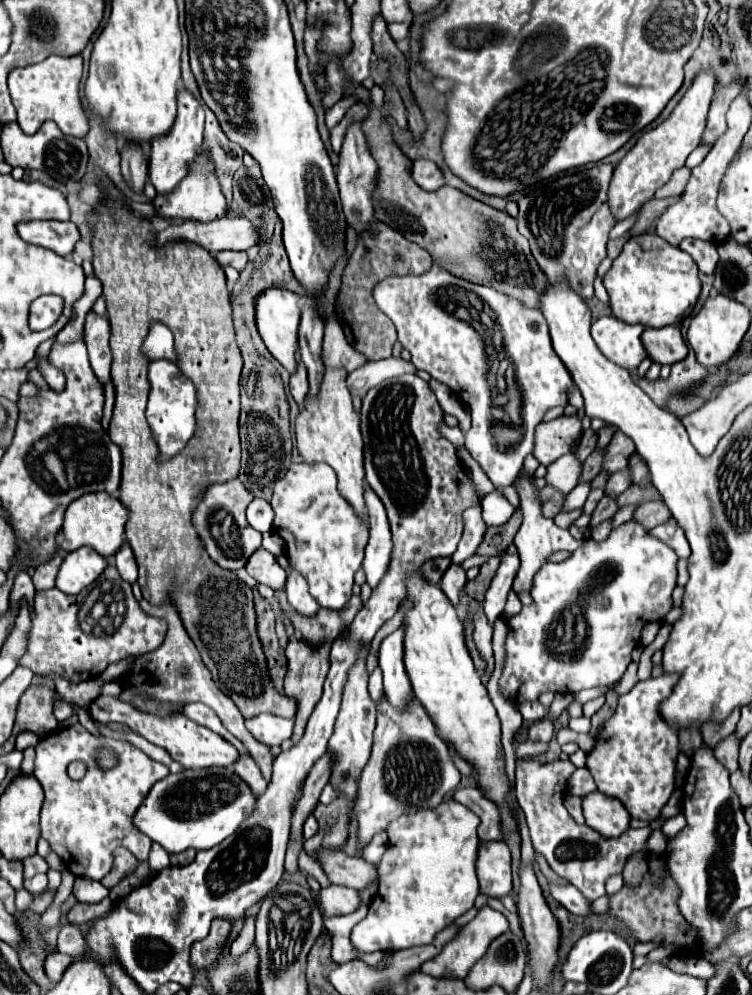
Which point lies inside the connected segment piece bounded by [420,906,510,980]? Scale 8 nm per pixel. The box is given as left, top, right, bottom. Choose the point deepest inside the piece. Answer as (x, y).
(455, 961)

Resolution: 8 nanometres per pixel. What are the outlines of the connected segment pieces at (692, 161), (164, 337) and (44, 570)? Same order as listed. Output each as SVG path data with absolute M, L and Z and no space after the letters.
M700 144L690 156L688 156L688 160L686 160L686 166L690 166L690 168L694 168L694 166L698 166L704 158L706 158L706 154L710 152L710 144Z
M150 322L148 336L142 344L142 352L148 356L148 360L176 362L176 350L170 340L170 330L162 322Z
M58 550L50 562L46 562L44 566L38 566L34 570L32 582L34 582L36 590L46 590L46 588L54 586L54 578L56 578L56 572L58 572L58 566L60 566L62 558L64 558L64 552Z

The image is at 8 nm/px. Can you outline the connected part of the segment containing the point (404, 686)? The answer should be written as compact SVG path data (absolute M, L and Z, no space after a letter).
M404 626L386 636L380 644L380 668L384 674L384 692L388 700L404 708L412 698L412 686L404 668Z

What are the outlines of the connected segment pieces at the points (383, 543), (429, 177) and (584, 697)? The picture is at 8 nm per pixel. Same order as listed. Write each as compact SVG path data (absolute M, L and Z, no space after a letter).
M366 484L366 508L370 516L368 520L370 540L366 544L366 558L364 558L362 568L366 570L368 584L374 588L388 570L392 540L390 540L390 526L386 520L384 504L378 500L376 492L368 484Z
M414 160L412 178L424 190L438 190L444 186L444 174L432 160Z
M594 687L591 689L584 689L576 693L574 696L579 702L585 704L593 698L597 698L599 696L604 695L608 689L608 687Z

